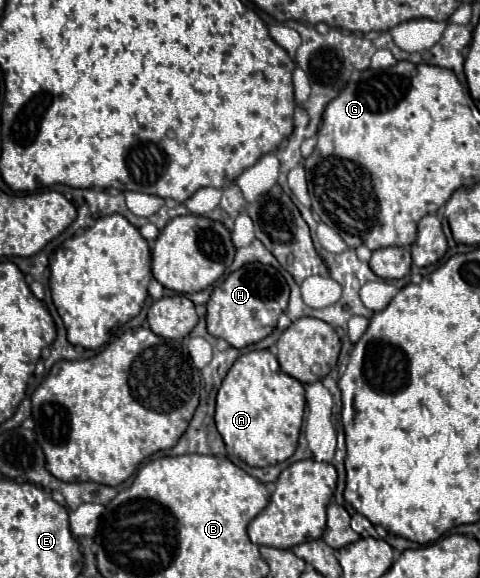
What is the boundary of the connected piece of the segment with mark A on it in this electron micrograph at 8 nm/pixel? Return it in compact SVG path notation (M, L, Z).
M253 349L237 357L227 371L215 407L215 425L227 451L251 467L267 467L295 453L305 413L303 383L283 373L269 349Z

